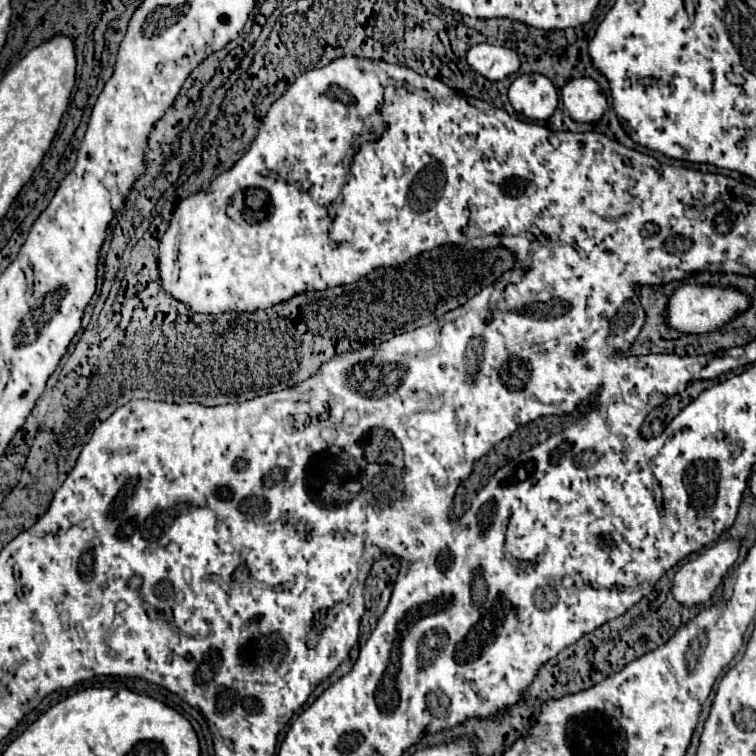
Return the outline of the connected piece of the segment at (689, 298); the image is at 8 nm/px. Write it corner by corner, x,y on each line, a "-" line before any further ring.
681,284
669,300
667,308
667,324
687,332
687,334
701,334
709,330
717,330
723,326
731,316
735,316
739,310
745,310
749,306
749,300
745,294
733,288
713,288
713,286
691,286
691,284

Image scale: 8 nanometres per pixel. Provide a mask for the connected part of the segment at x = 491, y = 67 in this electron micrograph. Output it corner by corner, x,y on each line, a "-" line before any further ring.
487,42
469,48
467,62
487,80
503,80
519,70
519,56
515,50

